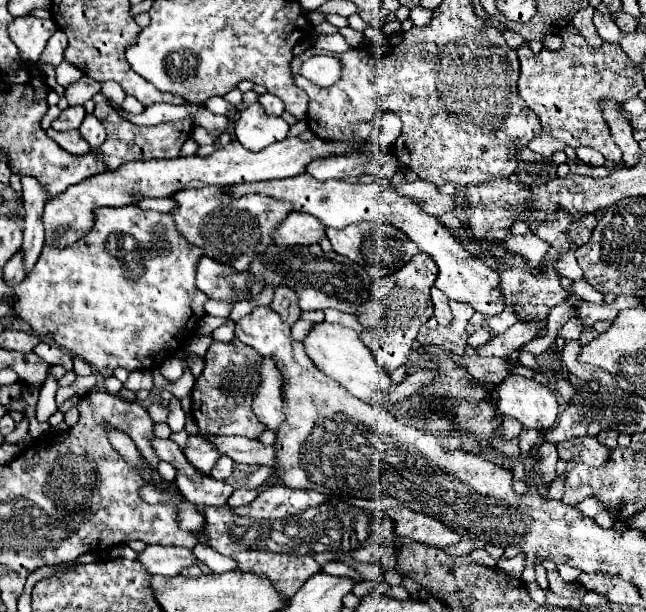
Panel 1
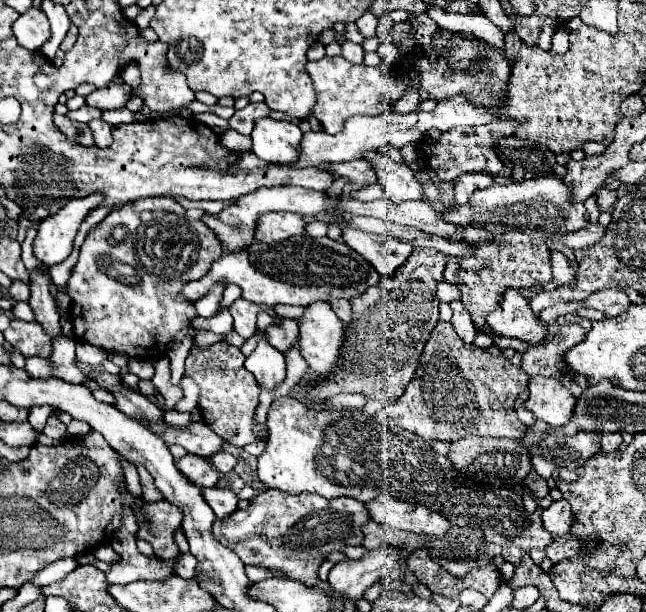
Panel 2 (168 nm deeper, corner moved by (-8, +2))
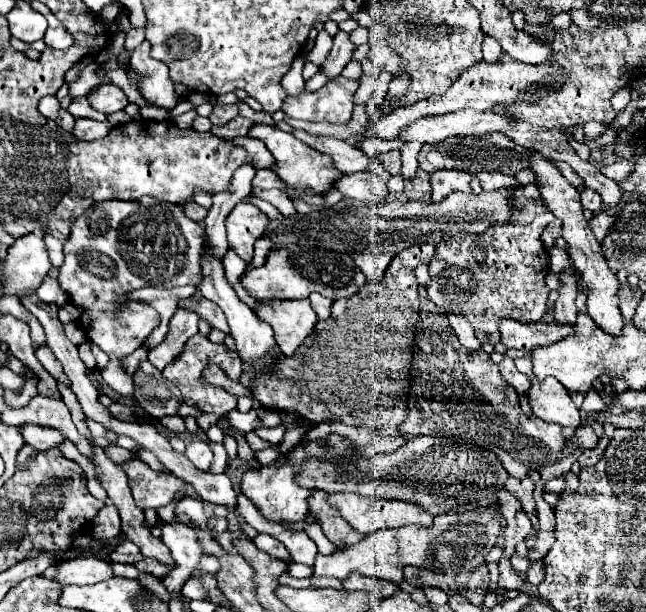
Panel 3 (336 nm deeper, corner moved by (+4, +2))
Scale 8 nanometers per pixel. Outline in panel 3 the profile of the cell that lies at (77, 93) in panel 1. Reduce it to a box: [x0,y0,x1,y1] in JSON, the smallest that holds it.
[88,82,128,114]

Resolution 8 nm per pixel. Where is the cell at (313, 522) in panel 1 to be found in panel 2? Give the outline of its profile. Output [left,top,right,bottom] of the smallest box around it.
[212,490,370,586]

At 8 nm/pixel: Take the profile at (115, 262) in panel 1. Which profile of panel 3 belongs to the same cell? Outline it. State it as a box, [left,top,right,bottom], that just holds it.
[58,196,204,396]

